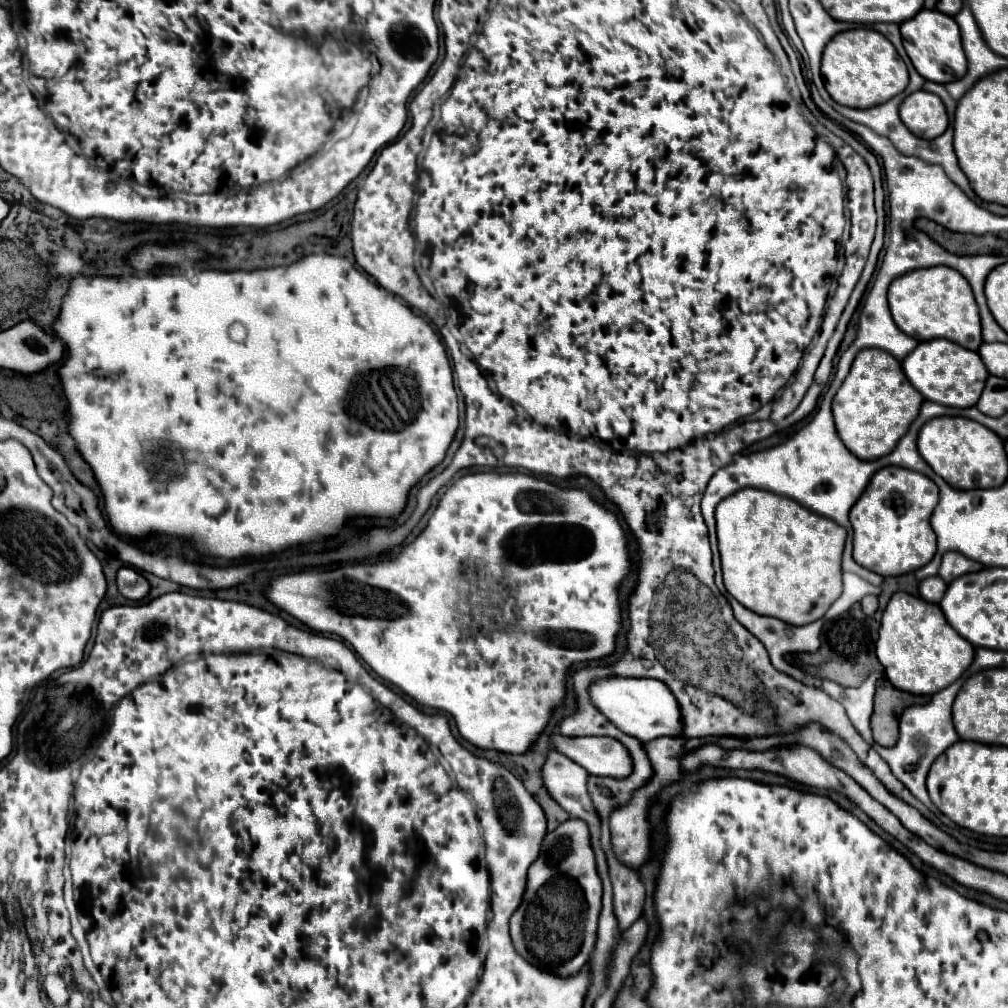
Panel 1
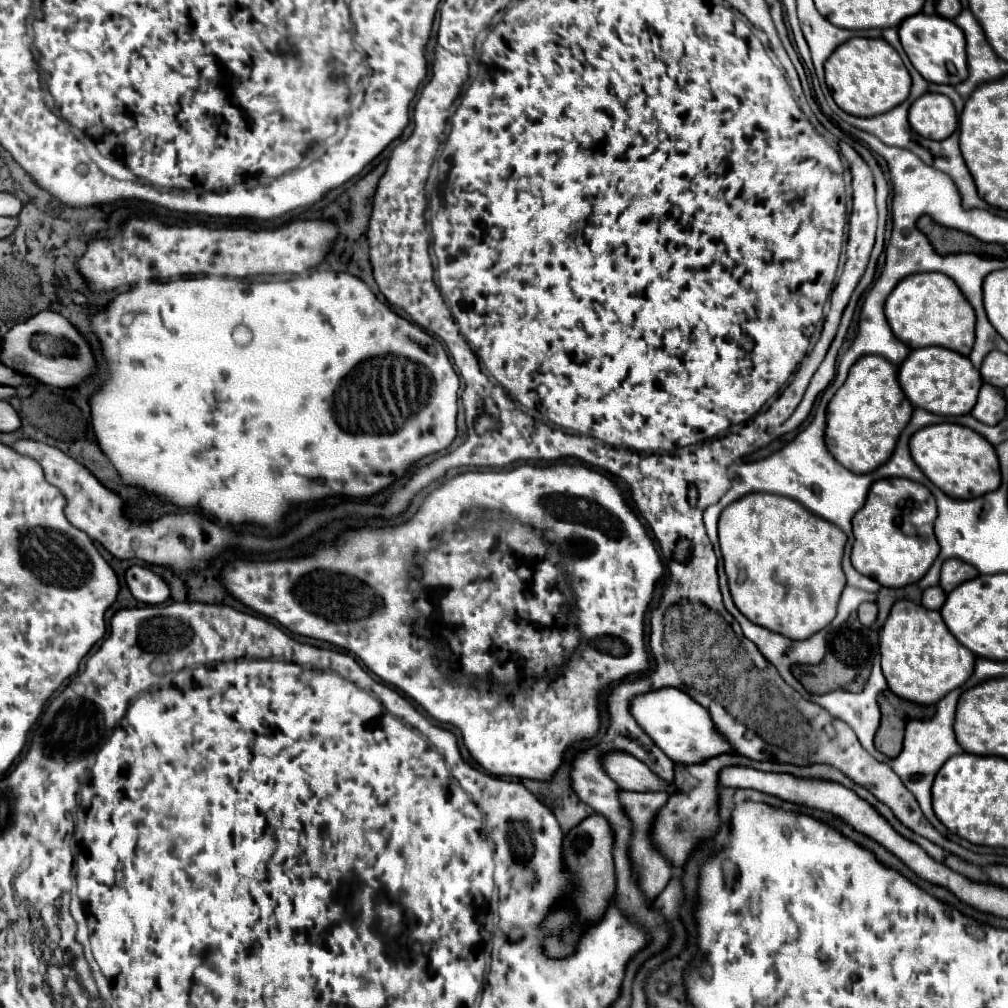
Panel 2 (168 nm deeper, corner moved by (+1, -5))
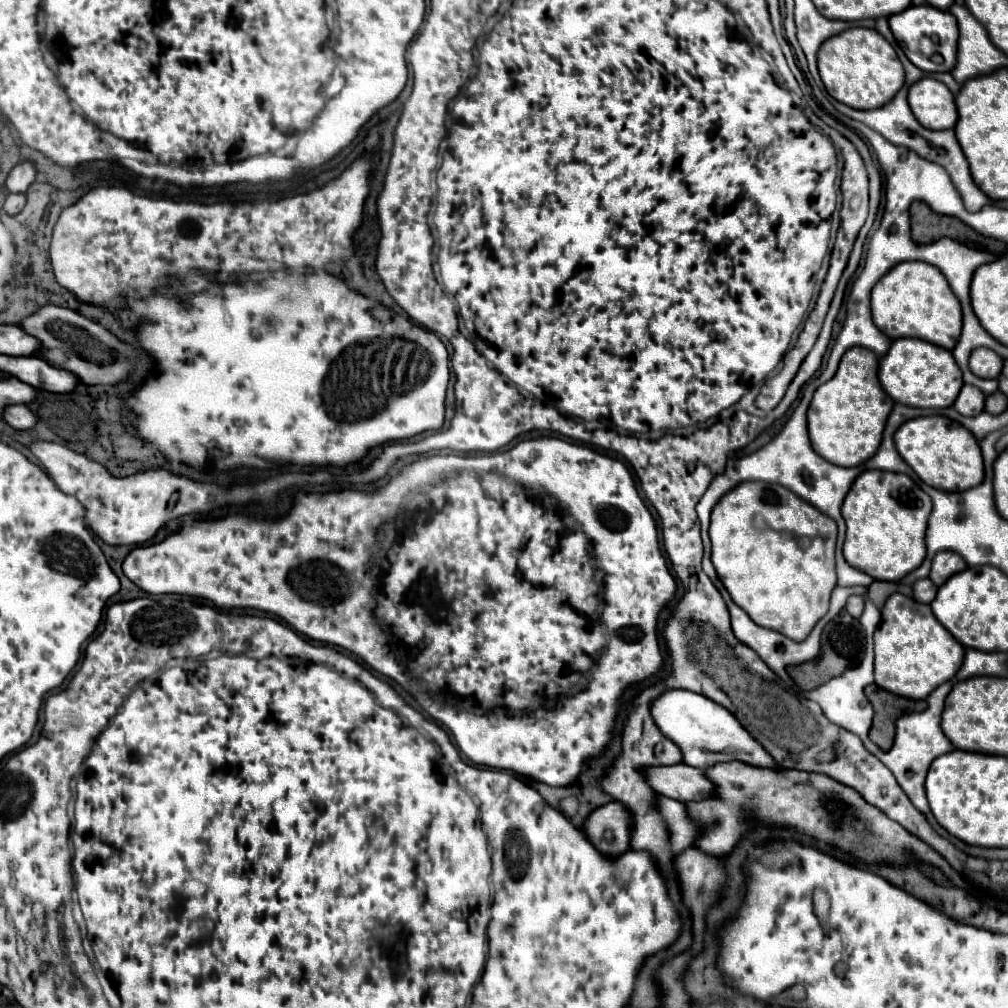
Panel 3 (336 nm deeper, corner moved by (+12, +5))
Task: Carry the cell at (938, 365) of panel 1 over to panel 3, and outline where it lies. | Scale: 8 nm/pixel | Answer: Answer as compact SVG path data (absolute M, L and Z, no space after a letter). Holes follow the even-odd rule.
M921 339L893 341L887 355L883 355L879 361L879 381L895 403L923 409L951 407L963 387L963 375L953 359L953 353Z

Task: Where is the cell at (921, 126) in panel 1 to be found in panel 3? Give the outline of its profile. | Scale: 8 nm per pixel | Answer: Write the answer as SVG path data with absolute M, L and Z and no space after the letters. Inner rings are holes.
M923 77L909 87L907 101L915 119L927 129L953 129L957 123L953 95L941 81Z

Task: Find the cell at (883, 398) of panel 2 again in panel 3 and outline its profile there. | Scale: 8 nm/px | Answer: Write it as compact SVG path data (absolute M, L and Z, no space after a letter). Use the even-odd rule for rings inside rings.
M851 347L839 363L833 379L823 383L811 401L807 421L809 437L813 433L813 449L833 465L855 467L875 455L887 417L893 409L893 399L879 383L879 357L865 347Z

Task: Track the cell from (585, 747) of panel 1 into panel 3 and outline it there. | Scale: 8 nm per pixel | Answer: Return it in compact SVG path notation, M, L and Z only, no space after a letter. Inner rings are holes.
M685 763L671 767L643 767L643 777L653 791L677 801L701 801L713 791L705 773Z

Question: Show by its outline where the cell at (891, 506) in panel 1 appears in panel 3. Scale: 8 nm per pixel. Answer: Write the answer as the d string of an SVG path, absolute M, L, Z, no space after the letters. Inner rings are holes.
M863 471L841 507L847 523L843 555L849 565L879 581L897 581L917 569L925 557L925 529L931 513L929 495L909 475Z

